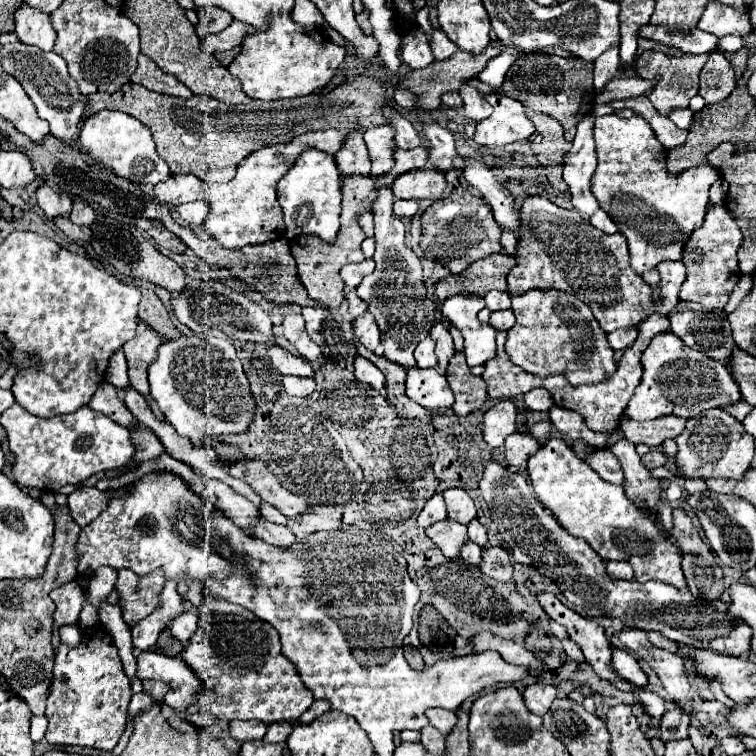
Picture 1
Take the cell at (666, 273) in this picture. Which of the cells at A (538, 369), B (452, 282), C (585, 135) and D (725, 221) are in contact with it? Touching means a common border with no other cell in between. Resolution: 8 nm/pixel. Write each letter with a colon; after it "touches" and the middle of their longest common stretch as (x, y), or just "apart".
A: touches (573, 296)
B: touches (508, 272)
C: touches (579, 212)
D: touches (684, 280)

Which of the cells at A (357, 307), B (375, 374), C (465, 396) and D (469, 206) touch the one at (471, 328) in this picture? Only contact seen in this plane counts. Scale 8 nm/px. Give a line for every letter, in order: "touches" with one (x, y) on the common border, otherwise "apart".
A: apart
B: apart
C: touches (465, 359)
D: apart

